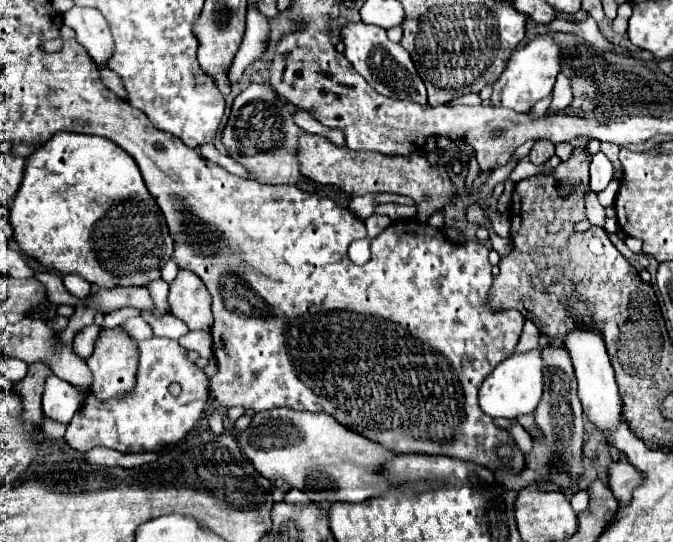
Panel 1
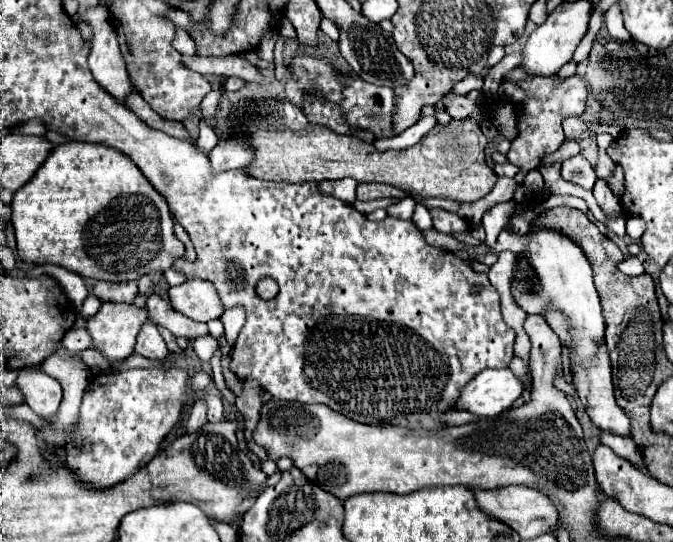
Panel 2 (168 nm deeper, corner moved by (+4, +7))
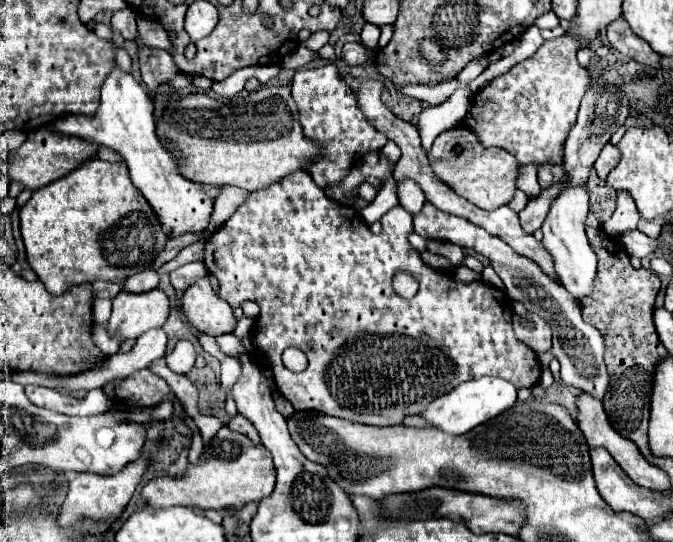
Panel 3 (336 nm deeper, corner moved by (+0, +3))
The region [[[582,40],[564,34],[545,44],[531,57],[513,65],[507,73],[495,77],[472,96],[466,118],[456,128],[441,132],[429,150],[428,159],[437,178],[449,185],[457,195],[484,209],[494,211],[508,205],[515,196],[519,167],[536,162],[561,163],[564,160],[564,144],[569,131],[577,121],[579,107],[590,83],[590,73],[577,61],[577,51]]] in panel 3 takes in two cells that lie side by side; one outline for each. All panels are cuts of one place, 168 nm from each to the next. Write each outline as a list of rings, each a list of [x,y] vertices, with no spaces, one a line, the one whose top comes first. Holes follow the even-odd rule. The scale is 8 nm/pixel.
[[[564,34],[556,39],[545,40],[545,44],[531,57],[513,65],[507,73],[495,77],[472,96],[466,118],[457,123],[456,128],[467,129],[476,136],[485,148],[499,147],[516,156],[520,166],[547,161],[561,163],[564,160],[564,144],[569,131],[577,121],[579,107],[590,83],[590,73],[577,61],[577,51],[582,40]]]
[[[451,128],[441,132],[429,150],[428,159],[437,178],[449,185],[457,195],[484,211],[494,211],[508,205],[518,190],[520,165],[516,156],[499,147],[481,146],[476,136],[467,129]]]

